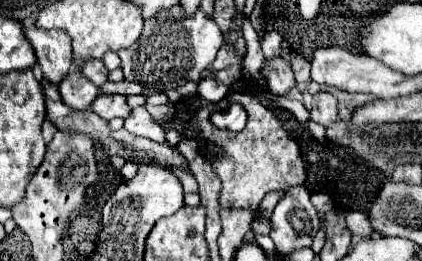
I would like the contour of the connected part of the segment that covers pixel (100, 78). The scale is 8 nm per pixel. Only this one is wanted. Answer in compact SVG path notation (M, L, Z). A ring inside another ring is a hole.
M85 60L85 64L81 66L81 74L91 80L95 86L101 86L103 82L107 82L107 68L101 60Z

